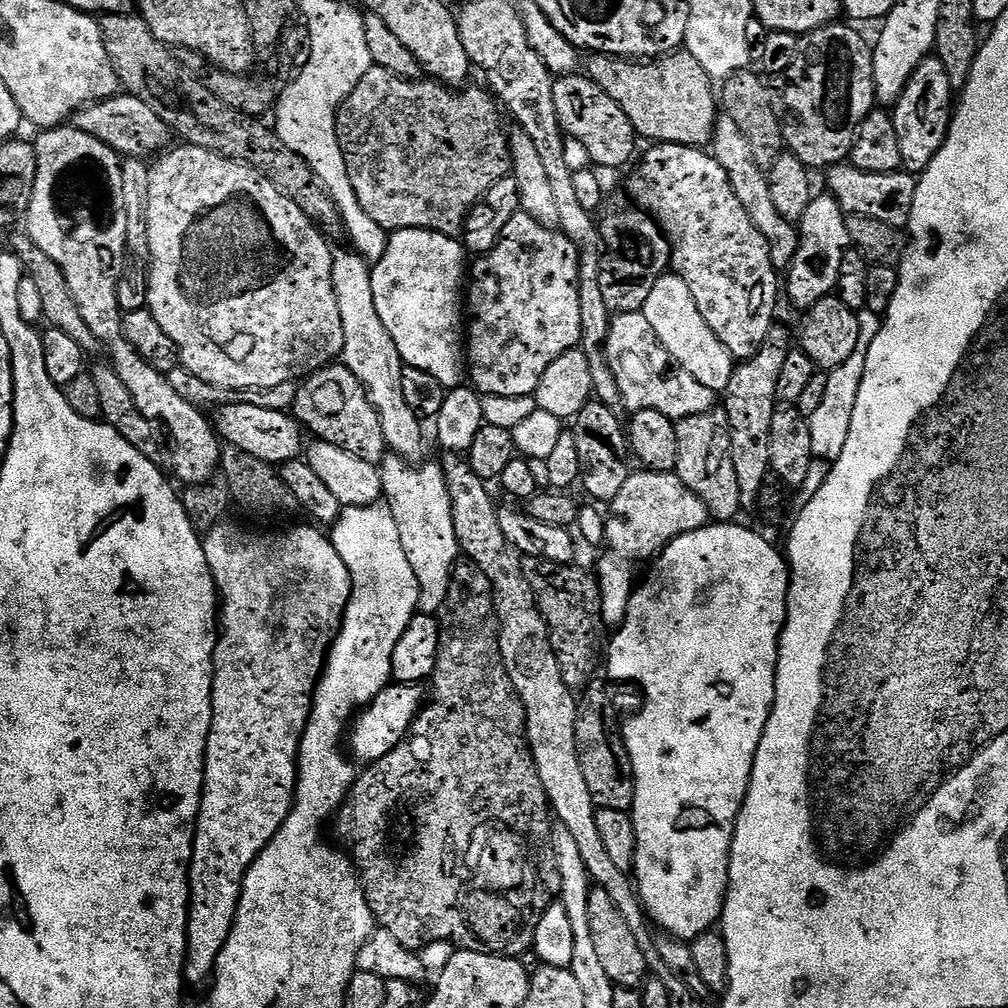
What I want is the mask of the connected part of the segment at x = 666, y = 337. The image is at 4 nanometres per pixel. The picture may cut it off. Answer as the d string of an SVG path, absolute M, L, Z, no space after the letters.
M665 274L658 278L642 311L646 322L654 326L654 334L658 334L662 346L666 346L676 363L694 374L694 378L698 378L702 386L714 390L717 394L726 390L734 367L732 355L726 350L726 346L722 346L714 330L706 326L706 318L702 318L698 302L694 302L694 294L690 294L690 286L686 286L684 280L675 274Z

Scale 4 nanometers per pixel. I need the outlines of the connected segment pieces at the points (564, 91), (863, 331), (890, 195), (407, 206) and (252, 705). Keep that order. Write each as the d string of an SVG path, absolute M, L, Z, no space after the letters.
M587 75L561 76L555 81L554 110L565 133L586 146L586 154L590 154L597 169L620 168L631 162L632 155L633 160L637 155L638 137L634 126L630 126L630 118L626 118L626 114L622 114L622 106L618 106L618 102L614 102L614 98L610 98L610 94L606 94L606 90L588 79Z
M860 310L856 312L856 317L858 318L858 346L854 346L854 354L850 354L850 358L846 358L842 366L833 368L827 373L829 381L826 394L823 395L818 410L808 418L812 455L817 461L835 462L846 446L846 438L850 438L850 422L854 419L854 405L858 402L858 390L861 389L862 378L866 374L866 356L882 323L881 313L878 312Z
M851 163L837 164L827 169L827 191L843 207L845 213L878 218L886 226L907 229L914 206L917 177L903 170L890 174L870 174L852 167Z
M374 66L342 102L336 115L336 133L346 162L346 174L350 174L350 186L354 186L354 194L358 194L358 206L362 206L362 210L366 210L366 214L370 214L370 218L374 218L374 222L378 222L378 226L382 226L385 232L391 234L398 230L430 230L438 234L459 237L463 233L464 223L468 220L470 210L491 193L492 187L499 180L505 180L510 175L512 155L508 145L509 129L504 128L505 113L495 95L487 87L472 87L468 86L456 91L431 78L403 80L390 74L390 70Z
M221 522L203 537L206 562L210 566L218 589L220 605L216 653L212 655L212 725L204 755L204 793L200 799L200 813L196 819L192 864L188 868L188 945L184 959L184 978L189 985L204 983L207 985L215 977L218 954L222 954L226 938L230 938L230 930L234 926L244 876L258 858L260 851L268 845L270 838L278 834L282 822L286 822L290 814L296 799L296 759L300 753L300 739L306 730L308 715L312 713L312 696L316 693L317 683L320 675L324 673L324 665L328 659L328 650L332 647L332 641L336 639L336 634L344 622L344 615L352 597L352 575L342 554L338 554L338 550L325 533L324 536L320 533L323 531L319 527L308 524L288 528L285 532L247 532L236 524Z

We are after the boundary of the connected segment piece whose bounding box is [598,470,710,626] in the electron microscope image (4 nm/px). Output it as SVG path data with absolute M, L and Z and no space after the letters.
M633 471L626 478L622 490L618 490L618 494L610 501L607 508L604 539L607 547L612 547L612 552L606 553L600 560L600 572L598 571L600 614L605 625L619 626L624 623L628 613L628 604L631 602L633 591L638 584L636 564L642 563L643 560L655 561L664 551L664 547L674 538L706 527L710 522L710 517L706 510L706 502L702 502L702 498L698 498L698 494L694 494L694 490L690 490L690 486L686 486L686 482L679 480L675 472Z

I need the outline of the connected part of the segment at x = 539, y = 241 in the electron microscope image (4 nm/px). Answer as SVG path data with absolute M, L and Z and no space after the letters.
M521 210L506 222L500 241L477 260L480 261L473 268L471 265L466 280L466 372L471 387L484 396L518 398L533 395L550 364L575 349L584 339L580 251L562 231L547 228Z

